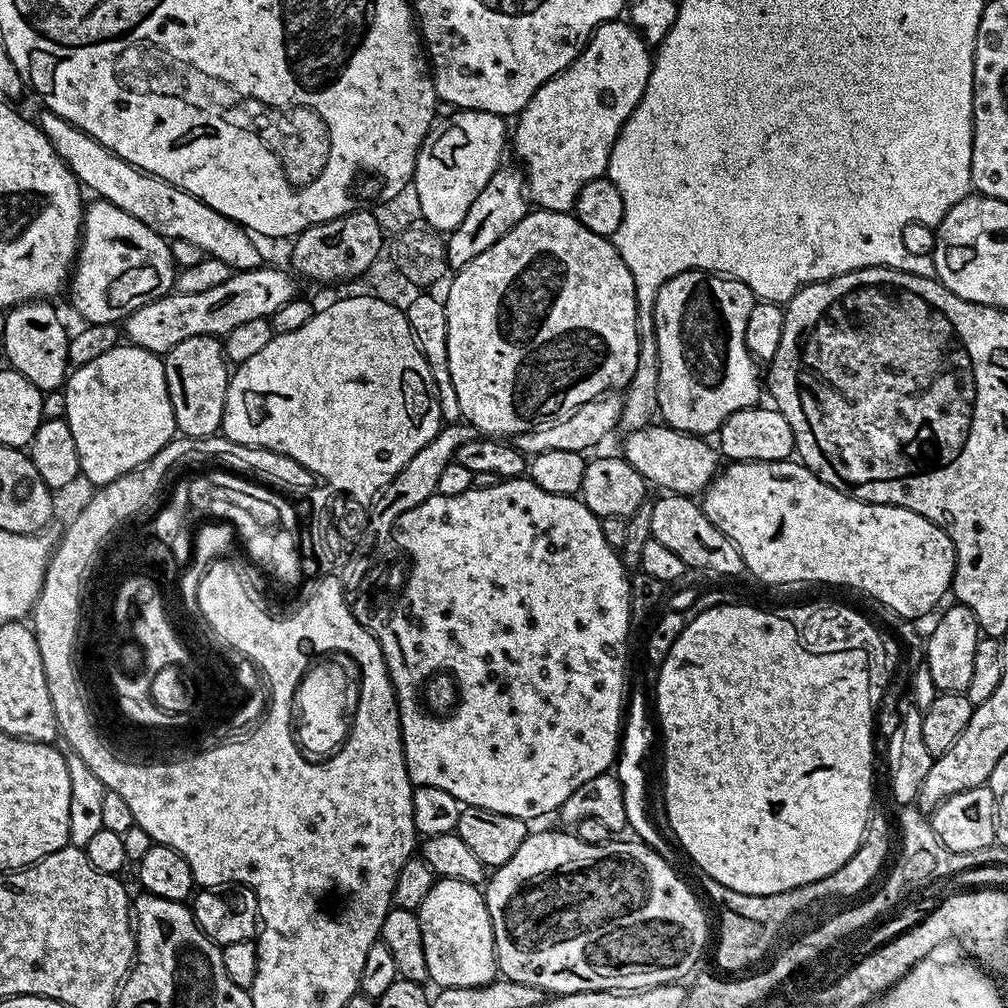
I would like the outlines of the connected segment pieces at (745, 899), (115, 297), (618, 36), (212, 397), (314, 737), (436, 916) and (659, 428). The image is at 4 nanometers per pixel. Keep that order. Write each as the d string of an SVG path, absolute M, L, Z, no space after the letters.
M876 810L868 817L868 828L864 831L858 850L854 850L852 857L841 868L813 884L791 888L778 894L738 894L738 890L730 890L730 886L722 886L722 882L708 880L704 892L720 911L720 933L717 936L715 933L714 936L717 966L725 968L728 972L724 972L728 974L740 974L748 970L743 968L750 967L755 960L760 960L767 954L768 947L787 926L791 916L814 907L819 900L832 900L835 896L856 896L864 891L867 893L877 883L876 875L883 870L887 860L888 820L880 810Z
M95 199L85 207L82 237L71 273L68 291L75 310L91 324L119 323L139 306L167 295L175 285L176 263L169 241L112 203Z
M627 19L608 20L598 25L592 39L570 67L547 80L530 98L528 105L515 117L516 133L513 136L511 133L510 144L516 147L516 156L521 160L526 192L533 205L546 212L571 213L576 207L580 187L607 173L614 142L646 90L653 59L650 46Z
M195 336L186 338L186 342L178 342L163 357L164 373L168 397L176 415L176 430L180 436L191 436L193 440L200 440L203 436L215 436L221 431L224 423L224 403L226 390L230 379L230 364L224 358L224 345L214 336Z
M346 648L312 649L305 657L306 670L294 695L288 700L288 740L296 748L296 756L312 768L332 764L336 756L344 756L352 732L356 732L356 716L360 716L360 700L364 700L361 668Z
M437 879L418 909L428 980L440 988L482 986L497 979L496 947L484 893L461 880Z
M653 422L647 428L639 428L627 433L626 439L628 441L625 442L624 449L622 449L624 459L630 466L634 466L634 470L638 470L638 474L642 474L645 480L651 482L655 487L657 484L658 487L664 488L660 490L665 493L693 498L699 497L718 475L718 467L716 468L718 452L713 445L712 448L708 445L707 439L689 436L687 432L679 432L660 422Z

